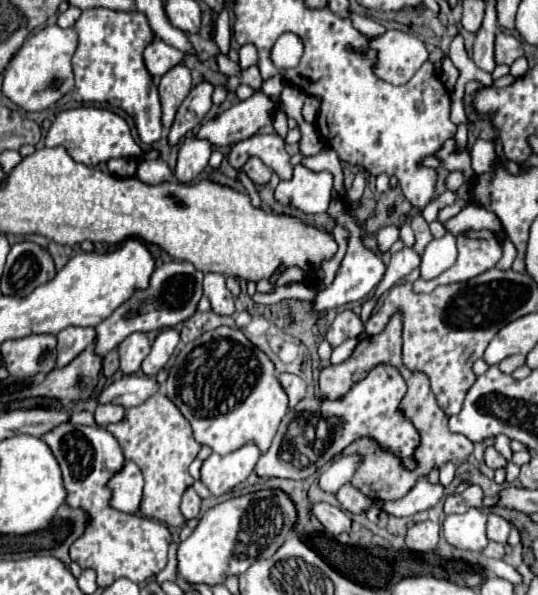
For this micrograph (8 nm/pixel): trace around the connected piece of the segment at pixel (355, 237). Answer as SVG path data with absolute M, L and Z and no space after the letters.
M332 194L332 200L330 200L330 206L328 206L326 214L338 226L342 226L348 232L348 248L346 248L346 256L340 262L340 268L338 268L338 272L334 276L332 286L322 288L314 296L314 300L312 300L312 312L316 312L316 314L322 314L326 310L332 310L332 308L338 308L338 306L344 306L344 304L350 304L350 302L366 300L370 296L370 292L380 284L380 280L384 278L384 272L386 272L386 266L384 266L384 262L380 258L380 252L364 246L364 242L362 242L362 228L358 224L358 218L354 218L348 212L348 204L346 202L342 202L336 194Z

